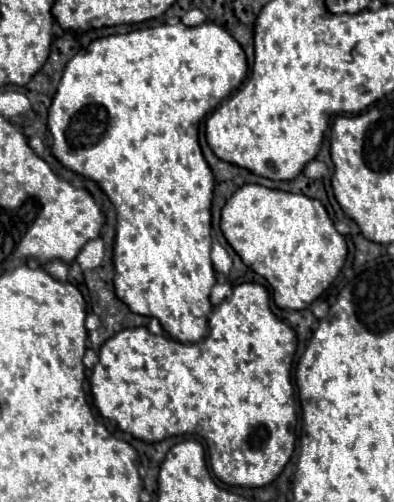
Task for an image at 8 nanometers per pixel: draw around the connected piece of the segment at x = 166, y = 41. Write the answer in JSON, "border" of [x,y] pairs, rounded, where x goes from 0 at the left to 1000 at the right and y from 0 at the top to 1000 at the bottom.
{"border":[[[462,46],[447,50],[406,50],[386,58],[350,58],[315,70],[279,70],[244,78],[223,90],[223,98],[193,106],[162,137],[162,149],[152,157],[152,169],[142,177],[142,189],[132,197],[127,221],[122,221],[122,261],[132,265],[132,309],[173,337],[188,341],[228,361],[239,361],[289,404],[294,416],[294,480],[289,480],[289,576],[294,592],[325,608],[335,624],[365,627],[365,631],[396,631],[411,647],[411,655],[452,675],[457,683],[497,683],[518,671],[528,655],[528,627],[538,620],[528,588],[538,568],[548,564],[543,532],[533,520],[533,408],[538,408],[538,380],[543,380],[543,353],[528,333],[528,325],[513,313],[508,289],[503,289],[503,245],[543,221],[543,213],[569,201],[594,177],[609,173],[614,157],[624,153],[629,129],[624,110],[604,82],[563,54],[543,46],[513,46],[503,54],[472,54]]]}

